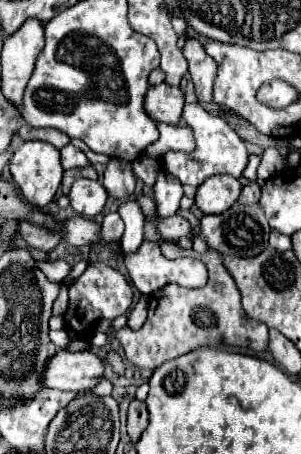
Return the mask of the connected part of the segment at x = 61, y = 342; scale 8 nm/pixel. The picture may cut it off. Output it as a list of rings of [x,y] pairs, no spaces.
[[[63,328],[63,330],[49,330],[49,338],[55,342],[57,348],[67,348],[69,344],[69,332]]]

